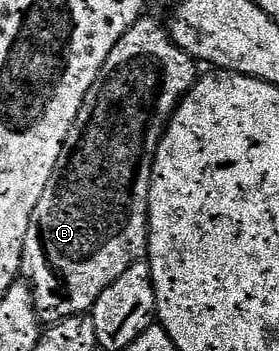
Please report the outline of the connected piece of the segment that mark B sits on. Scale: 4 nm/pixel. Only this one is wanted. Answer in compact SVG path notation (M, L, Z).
M149 17L137 19L128 29L128 33L124 33L124 37L120 37L120 41L112 49L112 53L108 53L108 61L104 61L98 79L87 93L84 105L74 122L74 127L66 139L66 147L52 173L50 183L44 189L44 197L40 197L40 201L32 213L32 221L28 225L28 237L24 237L21 274L24 276L25 282L29 283L31 291L34 292L34 304L38 310L38 318L43 324L58 325L63 321L70 321L75 317L82 317L93 312L100 293L104 293L104 289L108 289L108 285L112 285L112 281L116 281L116 277L120 277L120 273L124 273L134 263L143 262L147 258L150 241L150 182L152 181L154 158L158 152L162 134L166 132L166 127L170 124L171 114L182 104L183 97L193 89L199 78L200 71L197 69L199 70L189 53L174 44L163 20L161 23L160 20L149 19Z

